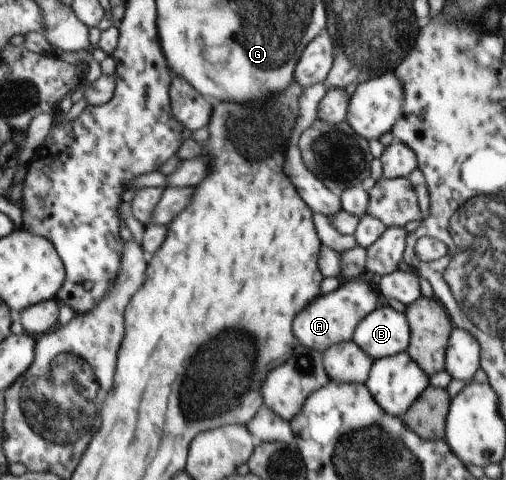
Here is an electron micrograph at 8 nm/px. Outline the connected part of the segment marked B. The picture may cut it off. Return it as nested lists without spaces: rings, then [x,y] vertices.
[[[382,302],[360,320],[352,340],[364,353],[377,360],[406,352],[410,338],[406,314]]]

